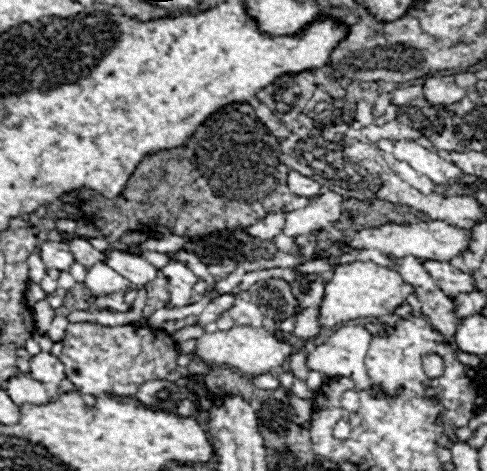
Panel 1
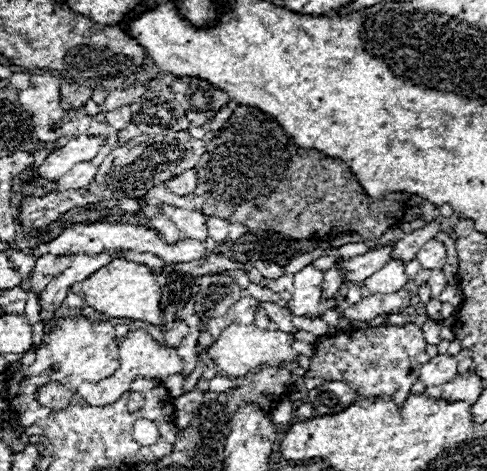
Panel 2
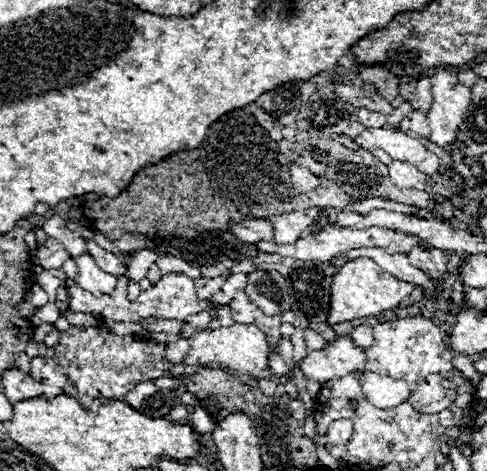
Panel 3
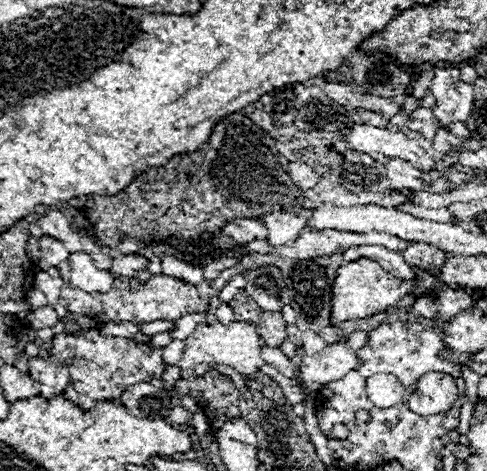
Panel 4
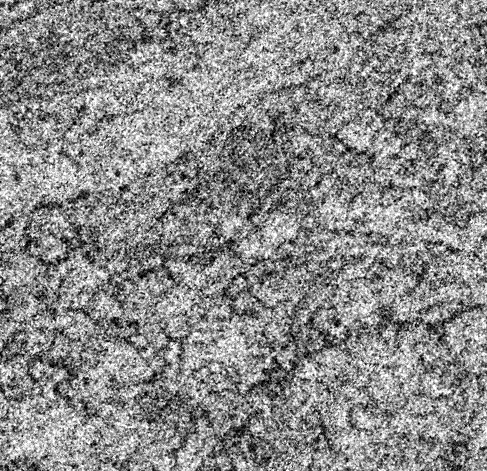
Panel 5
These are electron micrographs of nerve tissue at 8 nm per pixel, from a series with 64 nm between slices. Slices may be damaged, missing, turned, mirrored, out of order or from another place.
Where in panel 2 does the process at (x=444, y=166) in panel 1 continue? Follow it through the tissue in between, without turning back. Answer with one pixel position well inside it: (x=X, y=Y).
(x=81, y=149)

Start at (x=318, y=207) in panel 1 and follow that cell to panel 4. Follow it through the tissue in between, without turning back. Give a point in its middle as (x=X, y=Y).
(x=282, y=228)

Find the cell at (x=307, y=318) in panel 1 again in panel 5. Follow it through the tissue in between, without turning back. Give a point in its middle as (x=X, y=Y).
(x=316, y=342)

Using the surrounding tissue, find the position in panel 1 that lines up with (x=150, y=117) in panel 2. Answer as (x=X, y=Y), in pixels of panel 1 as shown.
(x=336, y=117)

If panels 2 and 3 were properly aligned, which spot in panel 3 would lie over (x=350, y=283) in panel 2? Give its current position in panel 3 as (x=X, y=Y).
(x=136, y=283)

